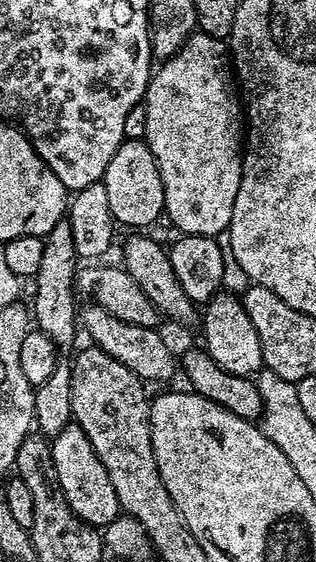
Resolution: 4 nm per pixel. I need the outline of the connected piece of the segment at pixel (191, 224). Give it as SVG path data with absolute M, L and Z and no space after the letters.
M197 31L188 37L179 50L168 60L163 61L153 71L152 78L148 82L148 93L142 101L146 110L146 134L144 140L150 151L154 154L156 165L162 178L164 187L164 210L167 219L172 219L172 224L185 236L210 236L217 237L227 233L230 226L230 218L234 214L234 198L238 198L238 186L242 182L242 166L244 165L244 153L242 145L246 140L246 120L242 115L242 100L234 87L234 68L230 63L230 48L219 36L207 36L205 32Z

